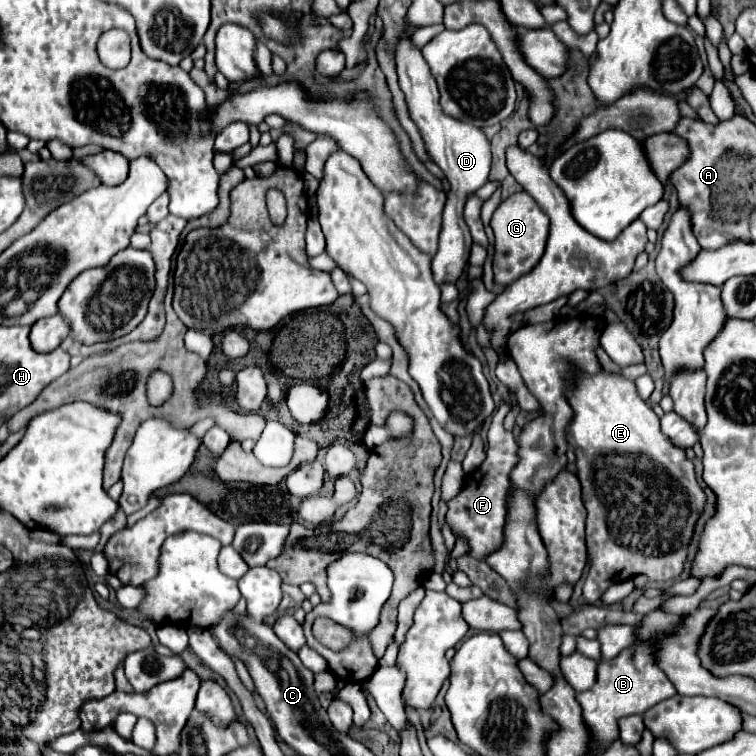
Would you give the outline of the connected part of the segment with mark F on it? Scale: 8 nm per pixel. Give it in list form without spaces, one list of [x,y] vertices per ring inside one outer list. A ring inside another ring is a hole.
[[[502,403],[492,417],[492,425],[488,431],[488,453],[486,461],[478,467],[478,471],[468,473],[464,479],[464,489],[458,497],[448,503],[446,519],[454,531],[454,535],[464,535],[470,543],[470,555],[476,559],[484,559],[488,553],[498,551],[502,545],[506,513],[508,513],[508,495],[512,491],[510,473],[518,463],[518,445],[510,431],[504,429],[504,417],[508,413],[508,405]]]

